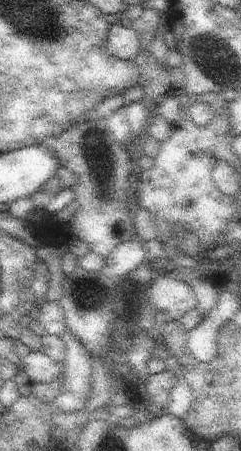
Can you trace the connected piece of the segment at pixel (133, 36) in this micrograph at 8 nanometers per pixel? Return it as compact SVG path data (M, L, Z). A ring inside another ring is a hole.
M128 22L113 24L108 33L107 49L119 59L133 61L142 50L139 34Z

